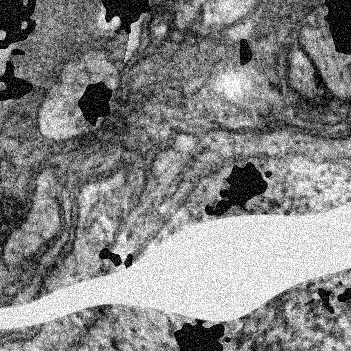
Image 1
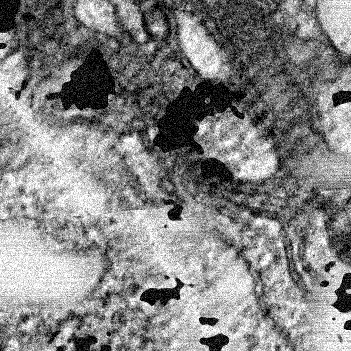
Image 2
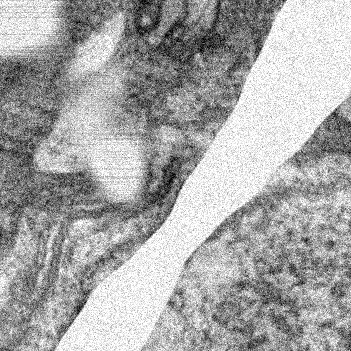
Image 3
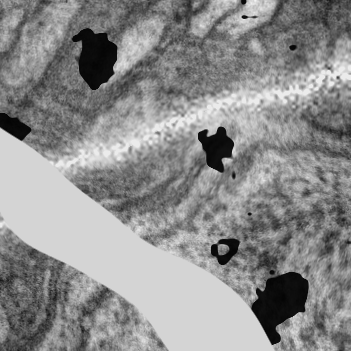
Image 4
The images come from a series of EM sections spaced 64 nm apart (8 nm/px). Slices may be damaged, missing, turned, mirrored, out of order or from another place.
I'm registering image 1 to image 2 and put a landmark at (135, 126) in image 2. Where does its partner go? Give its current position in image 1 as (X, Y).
(183, 128)

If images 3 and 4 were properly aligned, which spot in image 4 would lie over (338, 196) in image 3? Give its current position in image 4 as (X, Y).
(299, 154)

